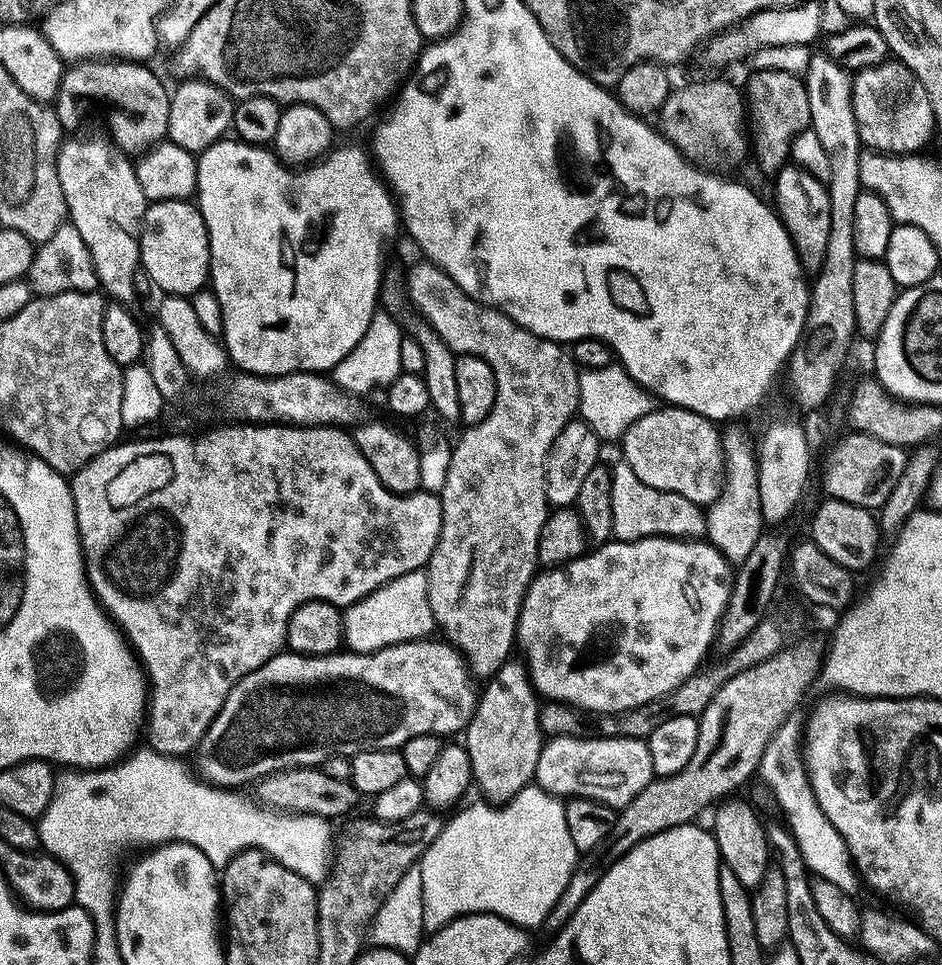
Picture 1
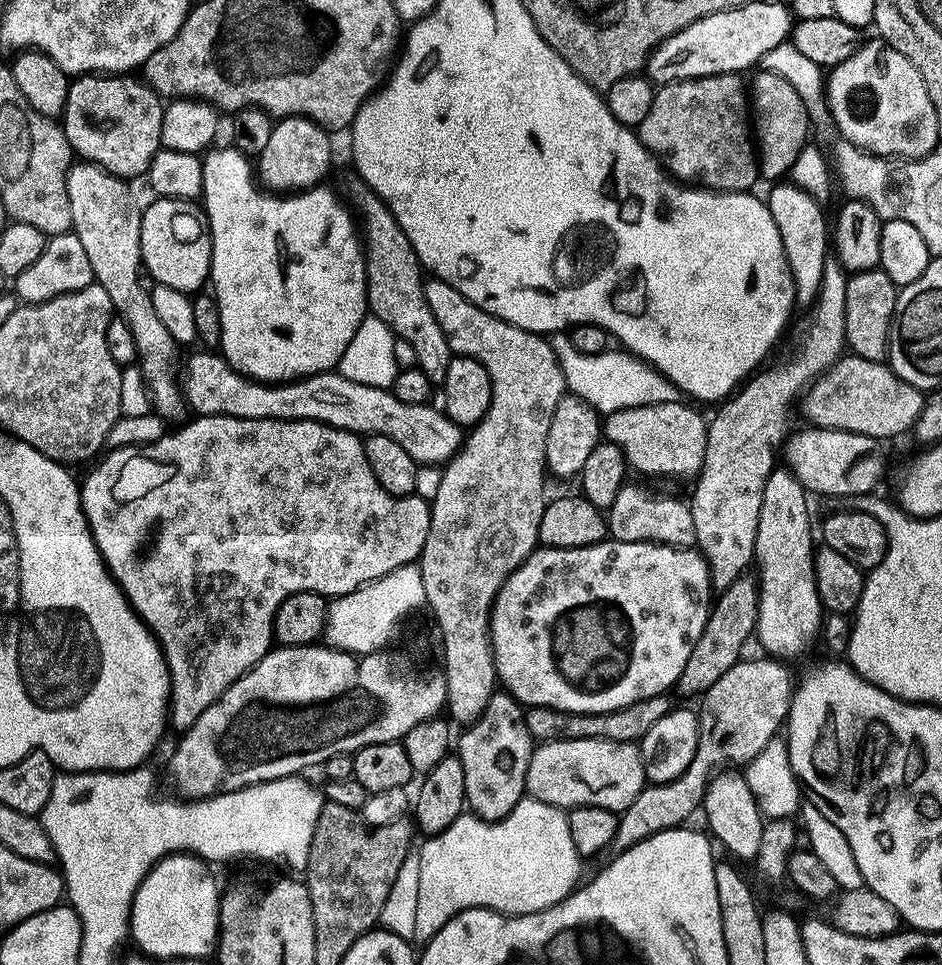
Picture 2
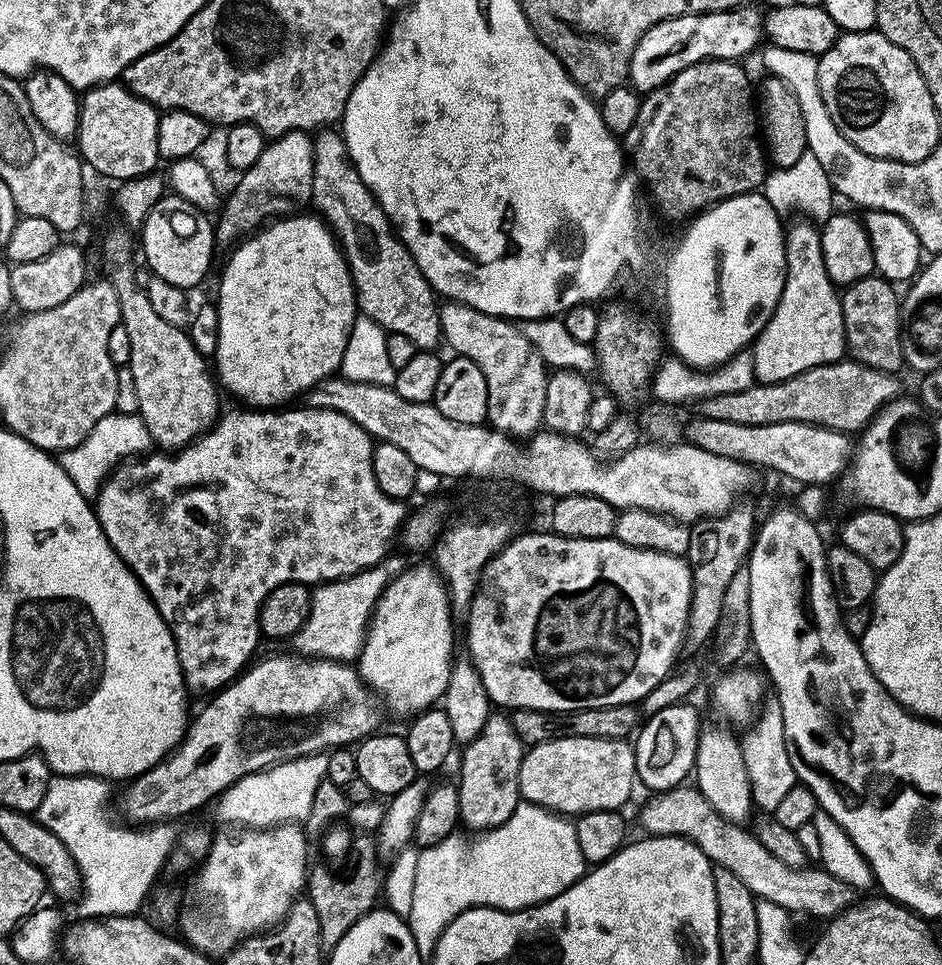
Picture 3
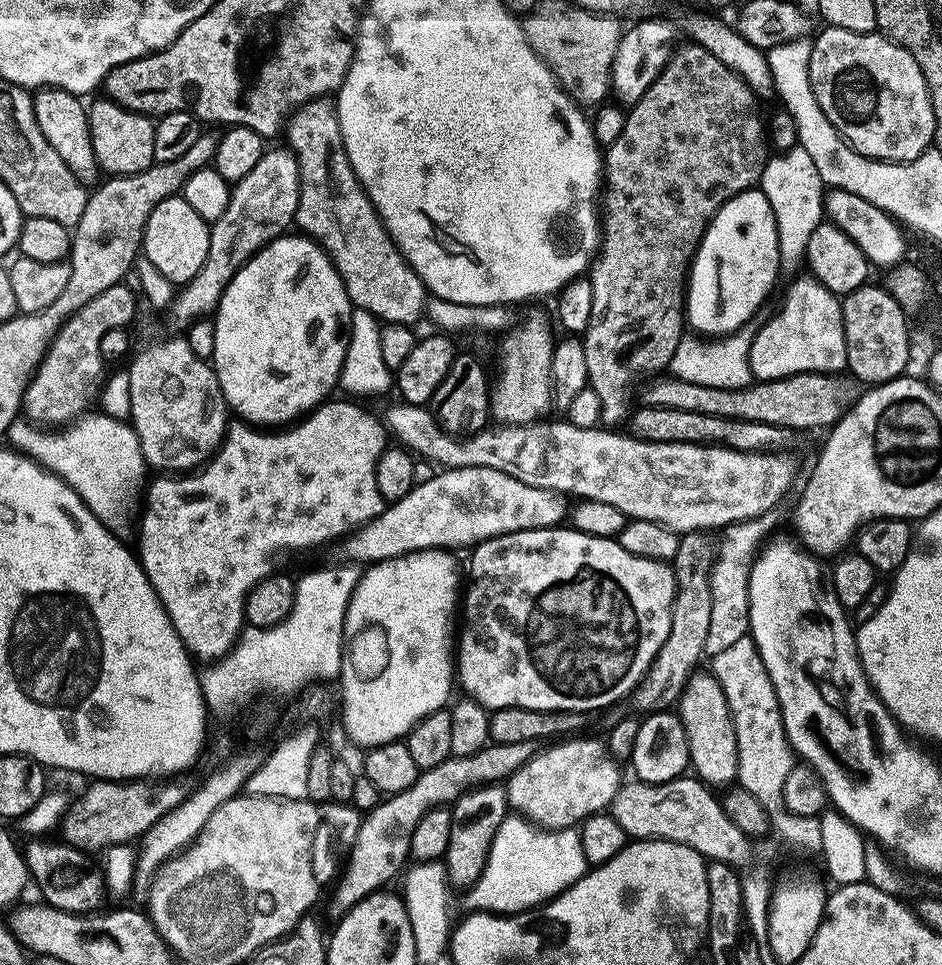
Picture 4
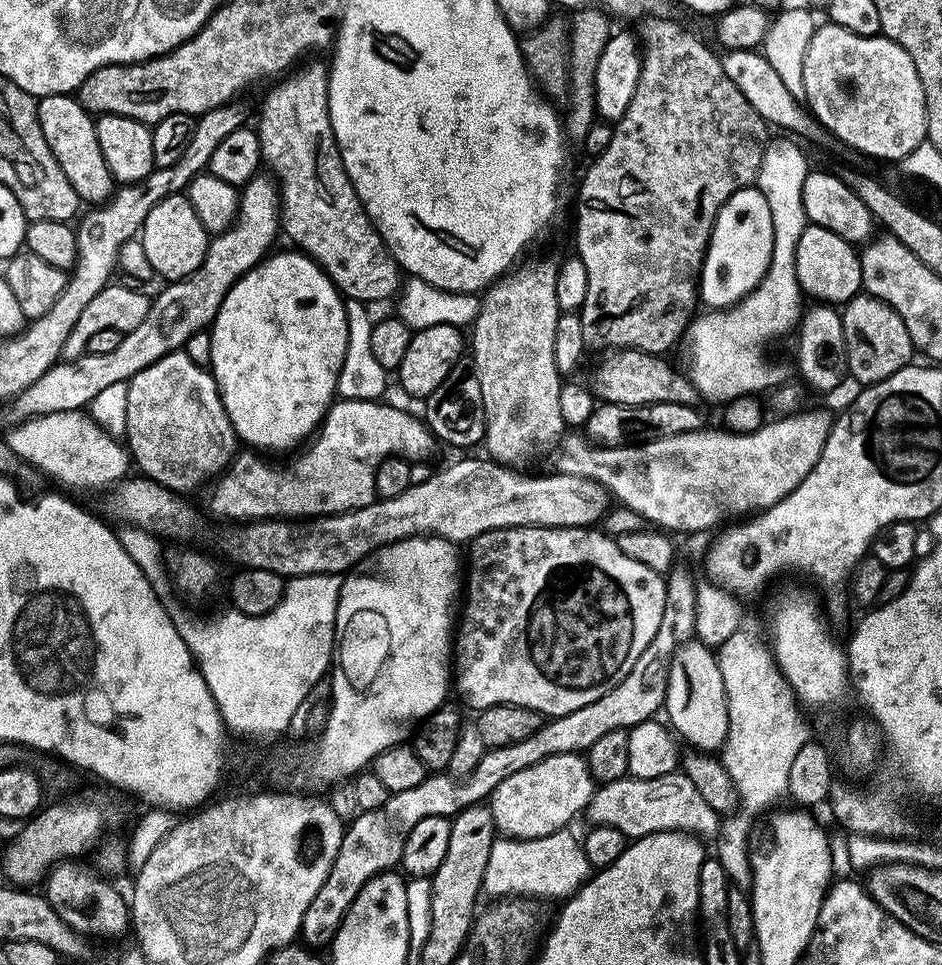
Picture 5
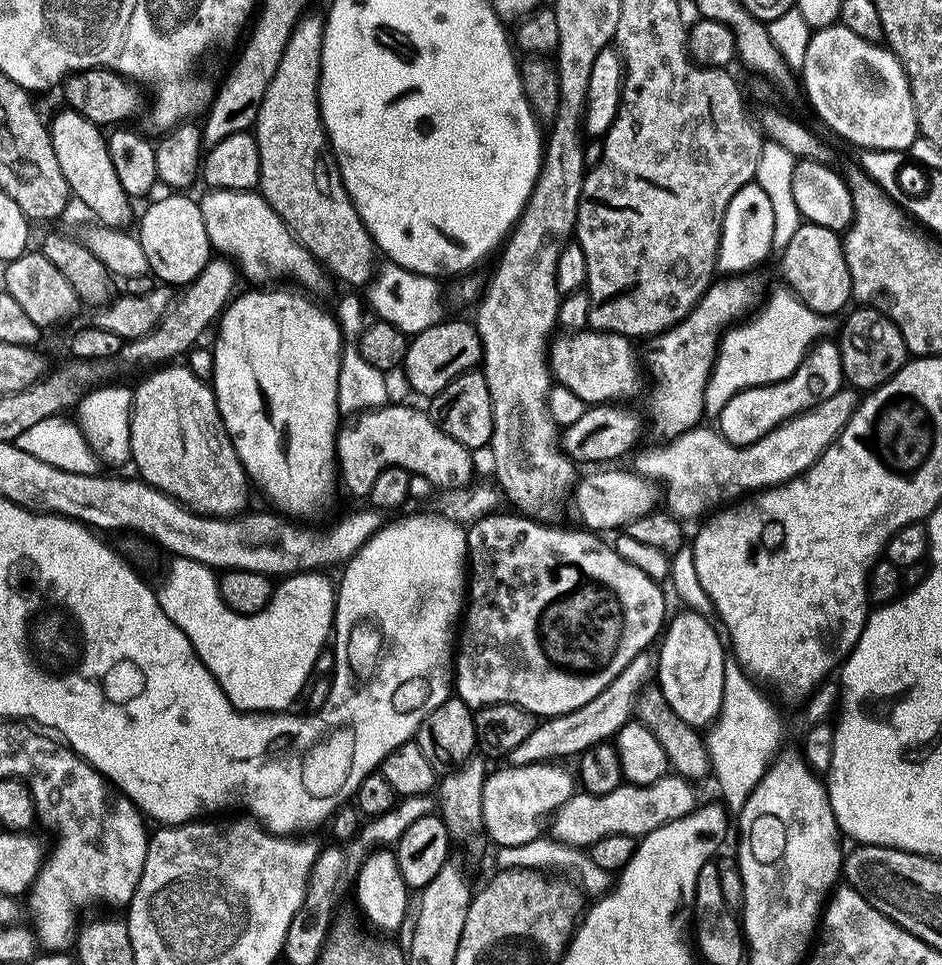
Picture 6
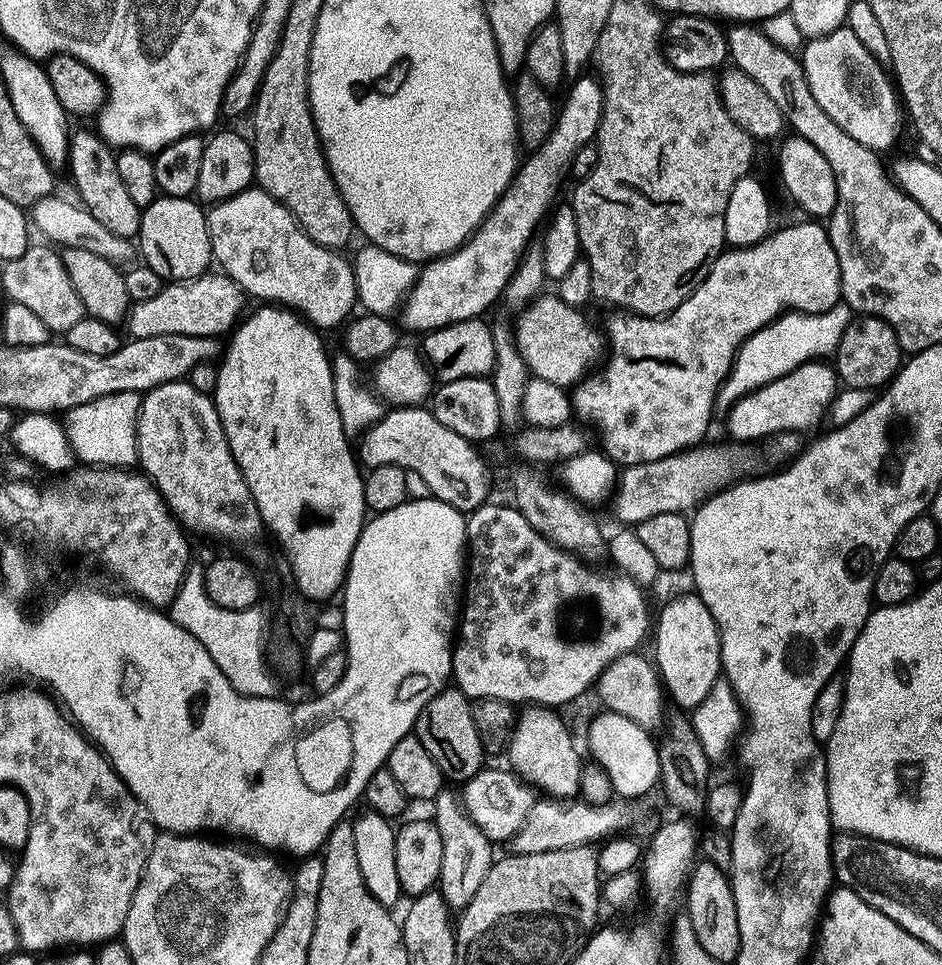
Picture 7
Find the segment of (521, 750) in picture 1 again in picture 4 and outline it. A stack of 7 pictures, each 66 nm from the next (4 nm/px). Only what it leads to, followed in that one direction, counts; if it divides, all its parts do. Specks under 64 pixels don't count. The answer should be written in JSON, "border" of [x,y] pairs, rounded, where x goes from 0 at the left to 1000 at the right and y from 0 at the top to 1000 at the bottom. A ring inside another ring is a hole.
{"border":[[[511,815],[496,821],[479,838],[480,863],[473,888],[476,911],[492,922],[499,922],[512,910],[531,858],[541,849],[539,818],[535,815]]]}

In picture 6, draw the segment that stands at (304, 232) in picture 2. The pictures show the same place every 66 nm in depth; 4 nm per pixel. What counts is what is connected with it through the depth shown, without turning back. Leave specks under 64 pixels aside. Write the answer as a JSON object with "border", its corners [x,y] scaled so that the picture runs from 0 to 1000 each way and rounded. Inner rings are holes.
{"border":[[[293,296],[290,297],[288,301],[268,301],[272,303],[263,303],[258,307],[258,305],[252,306],[249,310],[247,310],[246,314],[242,316],[236,331],[232,333],[231,341],[234,340],[234,349],[230,350],[229,356],[227,356],[227,364],[229,369],[229,391],[227,393],[227,405],[229,408],[229,416],[231,417],[231,425],[236,429],[236,437],[240,441],[240,446],[244,450],[244,454],[248,458],[248,466],[253,470],[253,475],[257,479],[257,483],[259,484],[260,489],[263,490],[263,496],[266,498],[269,503],[272,502],[274,505],[277,506],[278,509],[285,513],[285,518],[290,527],[294,532],[300,533],[303,536],[306,537],[313,537],[315,540],[318,541],[331,541],[331,538],[334,535],[340,535],[343,533],[344,530],[347,528],[348,525],[352,522],[352,513],[357,510],[357,502],[359,506],[359,478],[357,476],[357,453],[361,450],[361,445],[363,442],[363,428],[361,426],[361,418],[359,417],[359,396],[361,395],[361,372],[365,370],[365,347],[361,344],[360,335],[354,326],[351,322],[348,323],[346,320],[343,319],[340,315],[334,315],[332,308],[330,306],[324,305],[322,302],[318,301],[310,301],[314,303],[305,303],[301,299],[301,296]]]}

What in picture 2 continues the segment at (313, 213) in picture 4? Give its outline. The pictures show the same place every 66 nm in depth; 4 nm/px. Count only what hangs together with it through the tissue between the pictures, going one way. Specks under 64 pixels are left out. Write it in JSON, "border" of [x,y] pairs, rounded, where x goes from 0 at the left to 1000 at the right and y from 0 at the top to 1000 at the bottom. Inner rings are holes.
{"border":[[[379,190],[374,199],[373,210],[378,210],[377,219],[382,219],[384,229],[384,252],[391,272],[391,318],[394,326],[399,327],[426,352],[435,354],[439,363],[444,363],[445,382],[456,391],[460,399],[470,399],[476,380],[481,375],[482,366],[476,358],[469,338],[465,338],[465,330],[461,330],[461,321],[456,321],[456,313],[452,313],[451,279],[446,277],[446,268],[435,255],[435,247],[423,234],[418,222],[412,212],[391,194]]]}

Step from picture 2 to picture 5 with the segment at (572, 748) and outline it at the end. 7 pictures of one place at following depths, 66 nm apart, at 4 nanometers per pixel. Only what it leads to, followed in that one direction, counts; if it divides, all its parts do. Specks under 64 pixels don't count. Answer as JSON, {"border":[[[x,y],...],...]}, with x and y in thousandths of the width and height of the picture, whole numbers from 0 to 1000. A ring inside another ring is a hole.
{"border":[[[619,782],[593,783],[580,785],[571,794],[563,794],[563,798],[554,798],[554,802],[546,802],[546,806],[537,806],[529,819],[524,819],[520,836],[524,844],[527,861],[532,867],[546,870],[574,870],[600,861],[611,849],[619,847],[628,833],[635,820],[635,813],[624,798],[624,789]]]}

